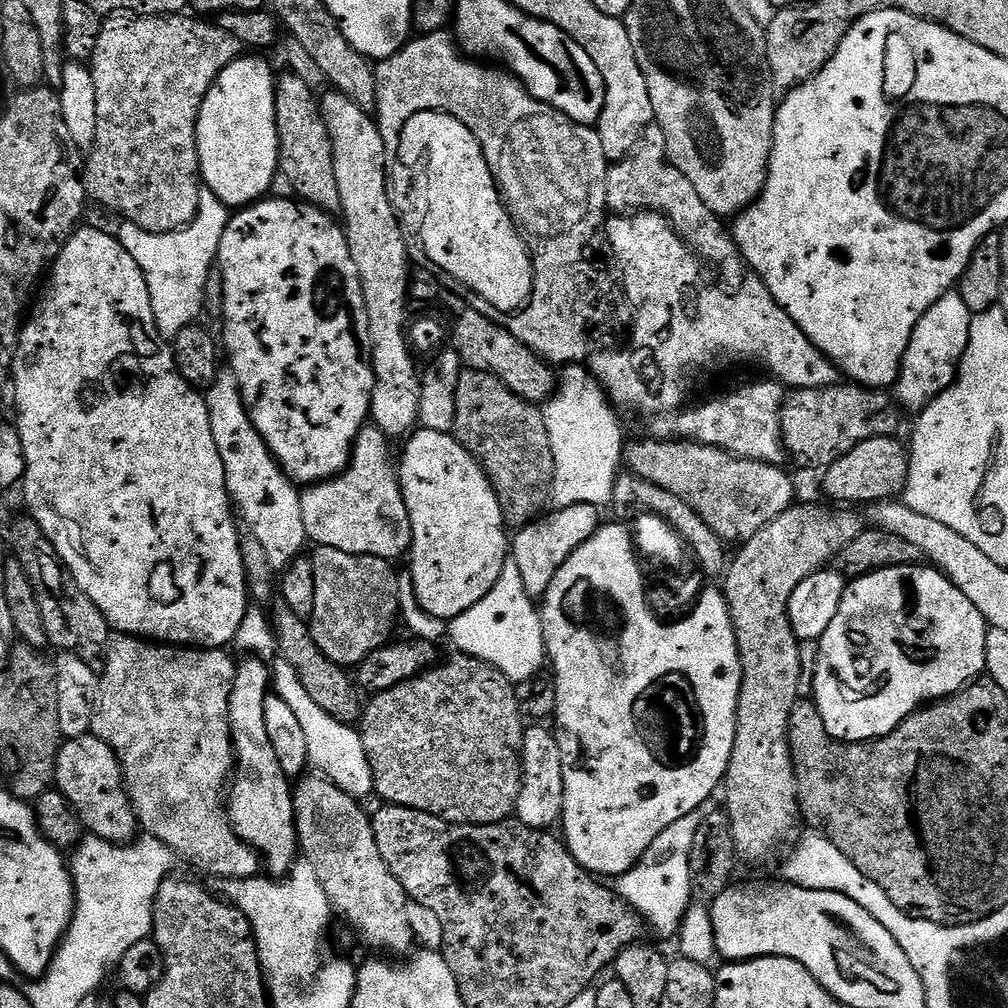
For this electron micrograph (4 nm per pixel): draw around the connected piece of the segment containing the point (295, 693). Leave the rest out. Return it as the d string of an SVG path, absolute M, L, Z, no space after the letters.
M277 659L270 668L270 684L274 689L274 694L290 706L290 710L298 718L298 723L302 725L302 730L306 733L306 750L308 751L309 765L319 775L328 780L332 780L346 794L357 798L372 796L374 789L372 786L372 771L370 762L366 758L366 750L362 746L362 738L355 727L338 722L322 710L322 706L317 706L310 699L310 693L302 687L302 682L298 679L298 674L294 671L294 666L290 662Z

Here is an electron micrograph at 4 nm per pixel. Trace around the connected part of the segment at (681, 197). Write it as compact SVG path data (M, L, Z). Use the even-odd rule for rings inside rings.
M653 122L644 132L644 137L636 149L624 160L615 161L608 169L606 178L606 198L609 209L616 214L635 214L637 212L658 212L671 222L684 243L705 261L720 262L737 255L736 241L726 227L725 221L716 216L698 198L698 190L690 186L686 174L677 170L668 161L666 134Z

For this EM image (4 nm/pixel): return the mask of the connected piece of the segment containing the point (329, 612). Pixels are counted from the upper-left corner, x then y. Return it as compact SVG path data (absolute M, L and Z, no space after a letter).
M317 547L315 551L310 556L315 585L314 614L310 621L312 637L314 642L318 642L318 650L322 650L322 654L326 654L326 658L334 663L341 666L358 665L366 654L374 654L374 650L384 647L393 639L392 627L398 624L400 616L400 576L392 569L395 567L382 558L346 554L333 548Z

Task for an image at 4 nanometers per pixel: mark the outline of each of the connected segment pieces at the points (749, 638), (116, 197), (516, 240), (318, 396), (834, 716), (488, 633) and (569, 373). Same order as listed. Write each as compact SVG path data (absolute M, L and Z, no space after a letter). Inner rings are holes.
M804 504L787 508L778 518L774 518L774 522L770 522L766 526L762 526L762 530L758 530L758 534L754 534L754 538L743 541L740 553L736 557L731 557L730 563L727 565L726 571L723 573L722 591L726 602L728 603L728 613L732 619L734 626L734 634L738 642L738 654L742 662L742 686L740 687L740 697L738 698L738 714L736 715L736 737L734 738L734 750L730 754L730 766L724 775L724 783L722 785L722 796L724 792L723 811L728 817L730 826L732 827L732 837L734 838L734 846L736 847L736 855L741 861L749 860L752 864L760 864L763 860L768 860L792 835L797 835L796 827L801 827L800 819L800 803L796 797L796 767L792 764L792 745L788 742L788 723L790 722L790 710L794 710L794 702L801 699L800 692L800 675L804 672L804 660L800 657L801 641L797 640L792 623L788 617L788 603L794 594L794 590L798 590L798 586L802 586L802 582L806 582L806 578L810 578L815 572L827 569L829 565L835 561L842 550L846 550L846 546L850 546L850 542L854 542L854 538L858 538L866 530L866 520L859 516L856 510L840 510L844 512L827 512L824 508L815 508L812 504Z
M116 14L105 19L100 26L98 46L94 50L90 61L91 74L94 78L94 87L97 90L97 137L86 156L86 163L82 168L84 187L87 195L92 196L99 207L109 213L124 216L127 223L138 226L147 232L179 232L188 227L193 218L200 213L200 193L202 181L200 179L200 159L196 153L196 127L202 110L202 102L212 88L212 84L230 66L230 62L238 59L242 52L242 45L234 34L220 28L219 23L207 24L207 19L197 18L195 15L177 14L175 16L135 16L132 14Z
M419 112L406 122L400 135L398 158L390 168L388 196L401 221L408 222L412 212L416 215L416 232L433 269L481 296L490 307L497 308L497 313L516 314L527 304L532 297L532 253L496 187L478 138L458 118L445 112Z
M265 198L257 200L256 203L248 205L246 208L233 211L228 217L228 225L222 234L222 242L220 243L220 254L218 263L222 268L222 278L225 279L225 312L222 319L222 326L224 326L224 342L222 338L222 348L226 353L228 351L228 360L230 363L230 370L236 376L236 381L240 383L240 393L244 399L244 408L248 411L248 416L252 420L253 426L258 430L258 434L262 434L262 438L268 444L268 449L272 452L273 458L280 463L292 480L293 484L297 486L311 486L319 484L322 480L331 480L332 477L340 475L345 468L348 467L349 460L352 459L352 446L355 444L358 434L369 423L370 413L372 411L372 391L376 385L376 375L372 369L372 343L370 342L370 322L366 318L366 302L364 301L364 291L362 290L362 282L358 278L358 266L354 266L354 258L350 258L350 246L348 239L344 233L343 227L339 223L336 224L329 213L323 212L320 208L313 208L310 204L297 202L296 200L282 201L273 198Z
M911 564L897 568L883 568L865 576L855 577L845 587L842 602L838 606L838 614L834 614L834 622L826 626L826 634L822 634L818 641L820 649L816 652L816 673L812 676L813 693L811 692L811 695L818 706L818 714L822 714L822 722L826 722L826 730L843 744L861 744L867 740L877 740L893 732L907 716L914 715L921 708L935 701L945 700L955 692L961 692L985 671L986 638L989 631L987 622L982 618L982 614L978 614L974 602L970 602L970 598L966 598L962 590L955 588L942 573L931 566Z
M511 559L504 564L496 585L470 610L458 614L447 625L447 635L457 653L473 656L494 666L506 679L519 682L537 675L545 667L544 631L537 601L531 600L522 586L522 574Z
M583 363L569 364L558 372L558 387L543 405L546 434L550 434L550 450L554 454L554 482L551 503L556 508L594 504L612 504L616 477L621 475L626 437L620 429L617 409L610 403L601 383Z

